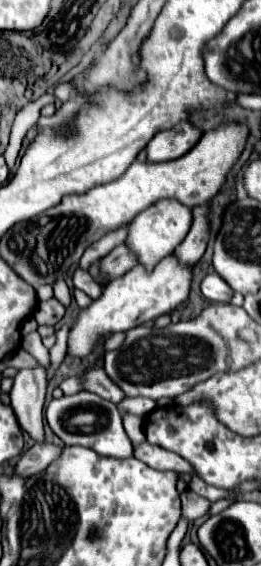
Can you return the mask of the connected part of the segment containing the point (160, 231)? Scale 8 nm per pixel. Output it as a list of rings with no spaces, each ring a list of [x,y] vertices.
[[[159,200],[157,204],[153,204],[151,208],[135,216],[135,220],[129,224],[125,246],[137,258],[137,264],[145,266],[145,270],[153,270],[159,260],[173,254],[173,250],[183,242],[183,238],[191,228],[191,222],[193,222],[193,216],[187,206],[175,200]]]

